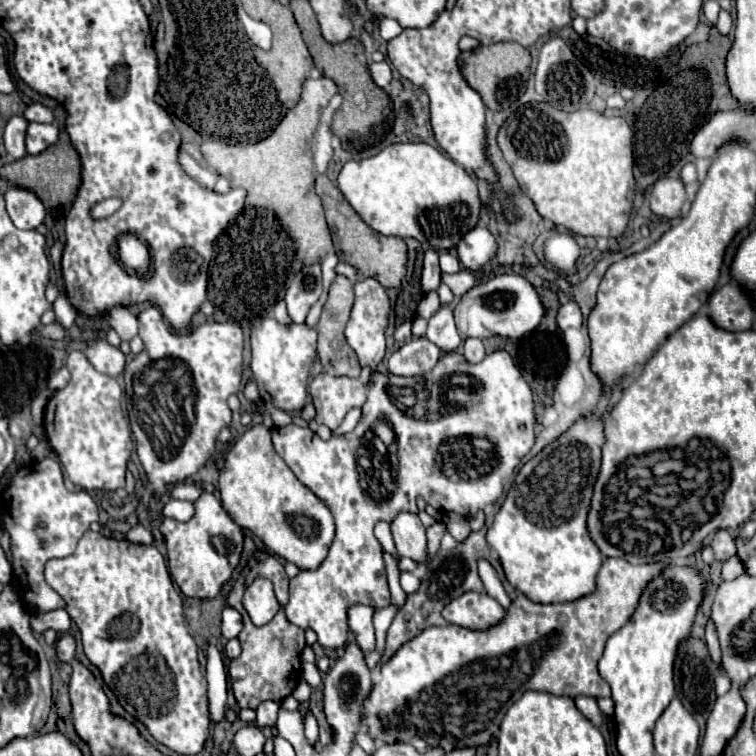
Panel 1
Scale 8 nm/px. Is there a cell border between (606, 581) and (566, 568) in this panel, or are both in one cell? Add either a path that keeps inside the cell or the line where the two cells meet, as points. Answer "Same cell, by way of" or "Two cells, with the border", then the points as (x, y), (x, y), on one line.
Two cells, with the border (516, 592), (523, 593), (529, 600), (541, 604), (578, 600), (580, 597), (586, 596), (595, 590), (596, 575), (604, 557)

